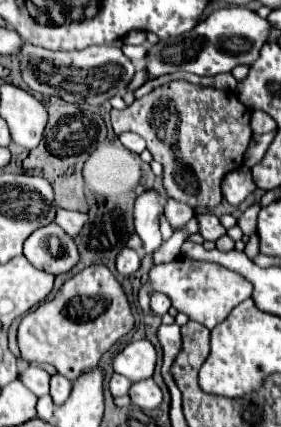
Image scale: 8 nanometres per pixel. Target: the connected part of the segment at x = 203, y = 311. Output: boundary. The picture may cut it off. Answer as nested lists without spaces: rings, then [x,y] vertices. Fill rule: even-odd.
[[[177,257],[175,261],[154,266],[149,272],[147,285],[143,285],[139,291],[139,303],[143,309],[147,309],[147,299],[153,291],[163,291],[165,295],[169,295],[169,299],[177,311],[187,313],[193,321],[199,321],[207,329],[213,329],[227,319],[227,315],[233,311],[233,307],[237,307],[241,301],[251,297],[253,287],[239,273],[235,273],[223,265]]]

